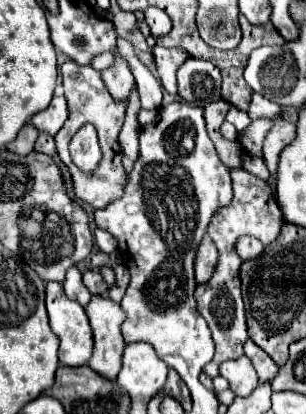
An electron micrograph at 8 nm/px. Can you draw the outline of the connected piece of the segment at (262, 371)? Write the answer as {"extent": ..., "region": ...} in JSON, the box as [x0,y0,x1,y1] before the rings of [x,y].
{"extent":[243,340,279,382],"region":[[[247,340],[243,346],[243,350],[245,356],[251,358],[251,362],[253,362],[253,366],[255,366],[257,374],[259,374],[259,380],[263,382],[265,376],[267,376],[267,380],[273,380],[273,376],[277,374],[279,366],[269,358],[269,354],[263,352],[253,340]]]}

